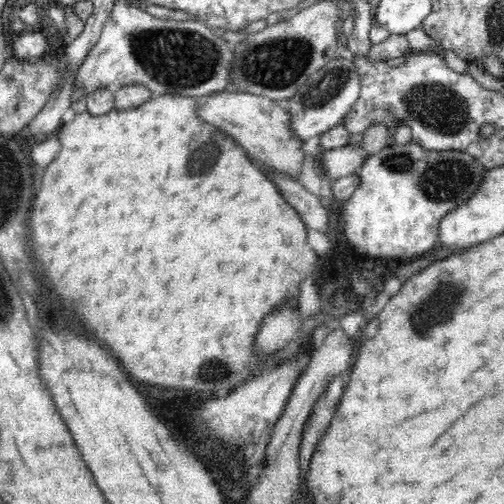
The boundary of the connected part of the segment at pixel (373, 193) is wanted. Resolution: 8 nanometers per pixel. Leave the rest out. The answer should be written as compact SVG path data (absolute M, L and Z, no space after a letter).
M393 142L376 154L366 157L358 168L358 188L350 199L342 202L340 218L347 241L351 245L364 249L370 256L399 259L400 256L418 256L430 253L437 246L438 224L450 210L468 202L471 196L482 186L487 169L465 152L433 151L419 144L399 145Z

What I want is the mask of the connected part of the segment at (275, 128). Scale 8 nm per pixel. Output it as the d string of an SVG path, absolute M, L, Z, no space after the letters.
M229 88L201 98L199 102L198 115L200 119L207 121L208 124L214 125L216 129L229 135L241 147L244 146L244 150L248 152L248 155L252 156L262 168L278 171L281 174L300 176L302 160L304 160L304 154L300 151L302 142L291 132L291 113L287 109L280 108L278 101L272 101L264 96L240 91L236 88Z

